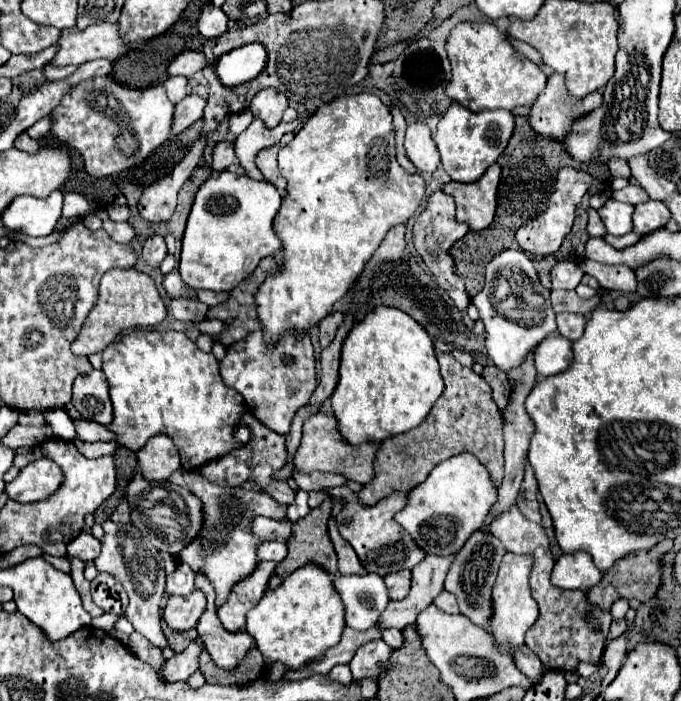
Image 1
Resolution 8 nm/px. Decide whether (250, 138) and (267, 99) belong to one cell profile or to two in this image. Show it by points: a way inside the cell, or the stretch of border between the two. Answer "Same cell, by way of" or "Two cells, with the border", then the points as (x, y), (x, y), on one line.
Two cells, with the border (254, 117), (261, 119), (270, 128), (276, 127), (282, 120)

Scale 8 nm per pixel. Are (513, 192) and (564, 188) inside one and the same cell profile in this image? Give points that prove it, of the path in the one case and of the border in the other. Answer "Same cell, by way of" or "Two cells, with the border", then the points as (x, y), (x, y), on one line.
Two cells, with the border (518, 230), (523, 223), (537, 216), (546, 208), (549, 197), (555, 190), (556, 174), (563, 167), (575, 165)

